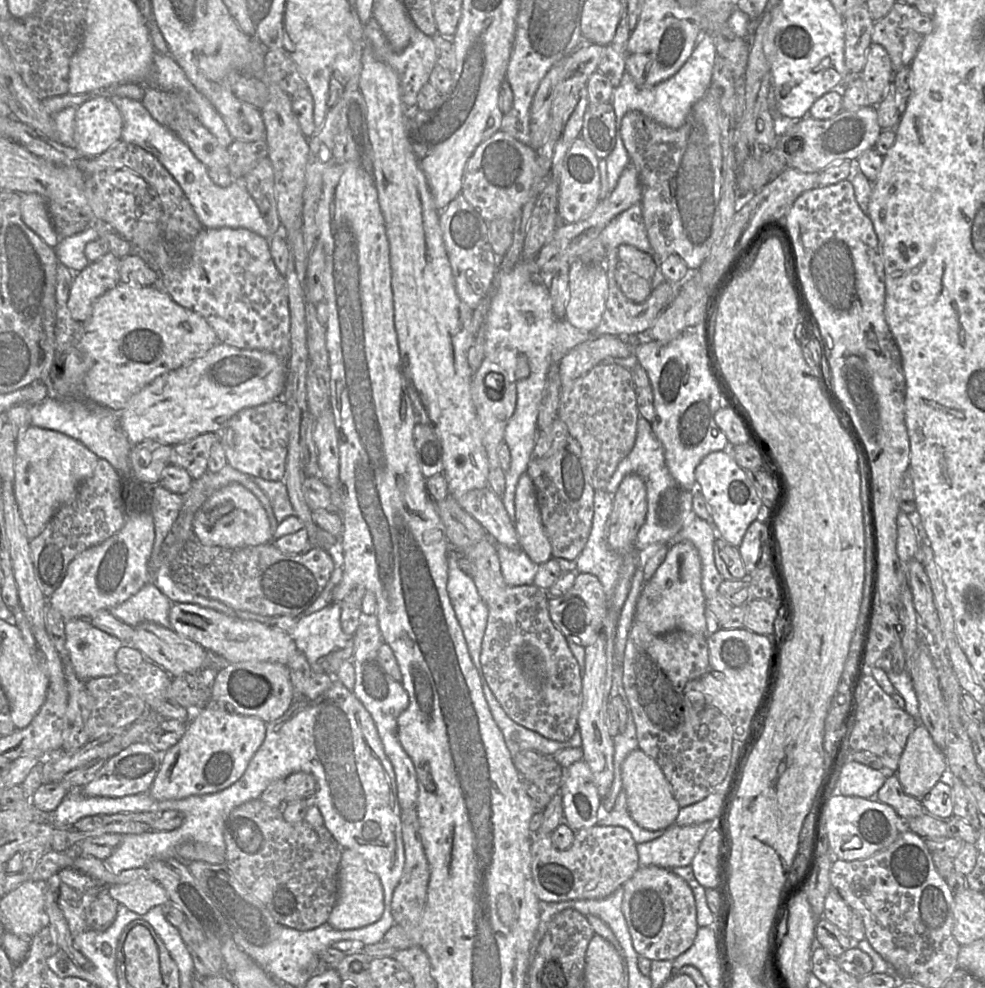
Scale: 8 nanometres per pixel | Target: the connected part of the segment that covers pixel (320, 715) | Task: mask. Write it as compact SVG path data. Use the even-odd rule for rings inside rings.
M333 680L332 686L316 699L297 699L291 707L277 720L266 724L265 739L251 758L243 775L229 787L211 794L191 795L182 799L156 800L148 792L123 797L90 797L82 793L81 787L72 786L57 808L52 811L52 821L45 823L69 824L85 816L97 814L117 814L122 812L157 812L176 810L183 814L182 824L166 831L148 831L139 834L125 834L114 852L103 862L114 874L128 869L145 867L152 860L178 858L177 848L184 842L202 842L216 848L225 855L224 825L230 812L249 800L257 799L262 792L274 781L286 779L296 772L306 772L316 778L318 789L314 795L315 805L318 806L324 819L324 826L343 849L358 852L365 860L370 871L380 879L384 893L384 910L381 918L367 926L337 930L327 922L321 926L294 932L304 937L322 937L331 939L332 946L340 940L360 941L364 945L376 944L383 940L385 933L395 924L391 901L393 892L398 885L404 868L405 853L401 828L401 808L397 798L396 777L390 760L385 754L375 723L363 704L340 681Z

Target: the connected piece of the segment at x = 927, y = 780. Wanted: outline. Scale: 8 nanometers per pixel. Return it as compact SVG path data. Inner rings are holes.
M918 724L908 736L895 774L904 792L917 799L949 776L945 754L924 725Z

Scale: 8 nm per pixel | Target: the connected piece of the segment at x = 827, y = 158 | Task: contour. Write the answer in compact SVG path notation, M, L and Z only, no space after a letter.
M864 106L858 110L843 110L830 119L818 120L805 116L800 120L786 120L780 127L780 136L799 138L800 149L786 155L786 167L804 173L819 173L830 165L844 161L856 161L860 155L873 149L882 131L878 123L876 106Z

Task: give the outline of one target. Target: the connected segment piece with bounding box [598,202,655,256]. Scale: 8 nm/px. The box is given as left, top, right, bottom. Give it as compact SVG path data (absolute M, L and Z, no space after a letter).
M641 202L634 204L614 218L598 237L605 248L618 248L622 244L636 247L655 256L642 217Z

